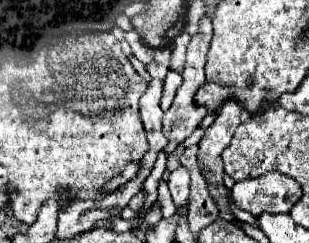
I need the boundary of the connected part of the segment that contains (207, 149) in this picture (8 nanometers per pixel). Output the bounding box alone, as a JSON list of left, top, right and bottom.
[198,101,244,223]

